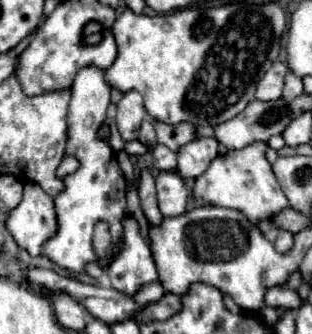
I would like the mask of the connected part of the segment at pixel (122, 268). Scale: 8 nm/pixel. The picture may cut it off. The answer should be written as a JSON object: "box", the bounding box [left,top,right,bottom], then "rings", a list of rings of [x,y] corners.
{"box":[107,214,157,296],"rings":[[[125,214],[123,230],[125,230],[123,248],[119,256],[109,264],[107,272],[111,278],[111,286],[131,296],[137,292],[137,288],[155,282],[157,270],[151,250],[141,236],[139,222],[131,214]]]}

